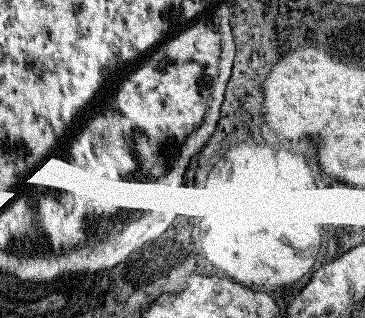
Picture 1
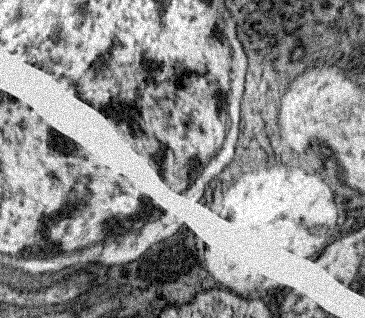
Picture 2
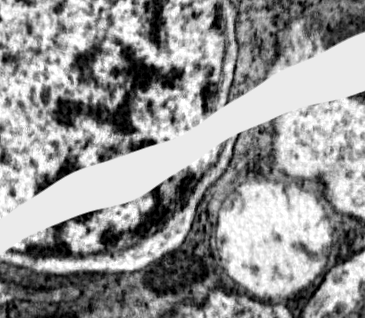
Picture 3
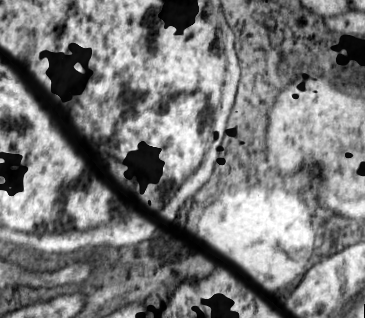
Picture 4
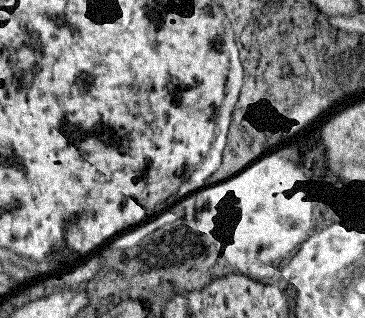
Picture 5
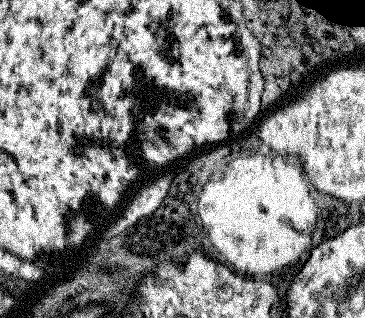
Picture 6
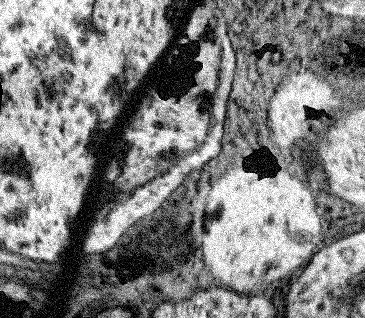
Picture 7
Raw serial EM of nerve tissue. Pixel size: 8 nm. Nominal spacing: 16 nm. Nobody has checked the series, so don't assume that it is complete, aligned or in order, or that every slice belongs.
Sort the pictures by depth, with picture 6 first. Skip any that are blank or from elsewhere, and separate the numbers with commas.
6, 3, 1, 4, 2, 7, 5

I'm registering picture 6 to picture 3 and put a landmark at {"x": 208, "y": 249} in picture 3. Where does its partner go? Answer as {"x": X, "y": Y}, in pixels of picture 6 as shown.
{"x": 188, "y": 214}

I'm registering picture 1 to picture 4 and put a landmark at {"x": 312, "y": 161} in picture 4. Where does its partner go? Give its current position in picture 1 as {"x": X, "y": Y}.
{"x": 315, "y": 127}

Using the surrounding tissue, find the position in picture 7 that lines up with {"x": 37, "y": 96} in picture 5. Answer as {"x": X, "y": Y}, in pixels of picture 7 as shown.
{"x": 70, "y": 106}

